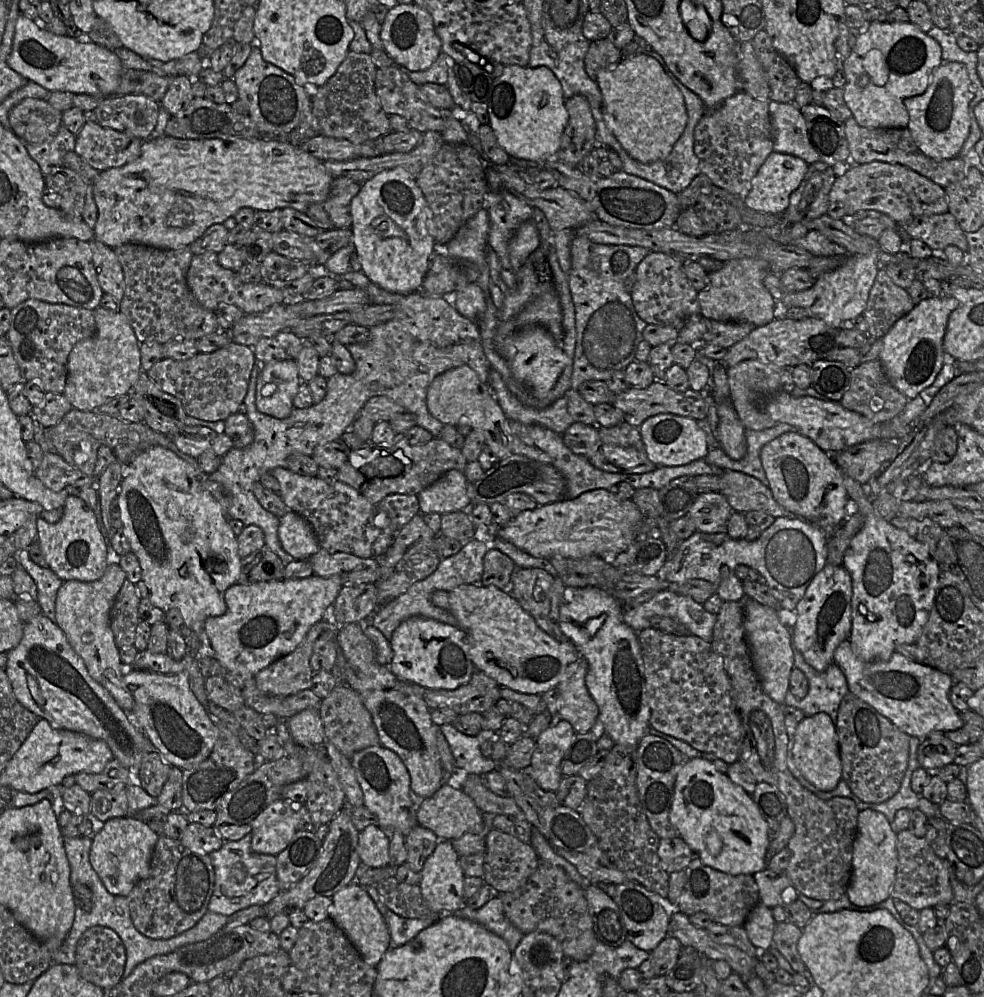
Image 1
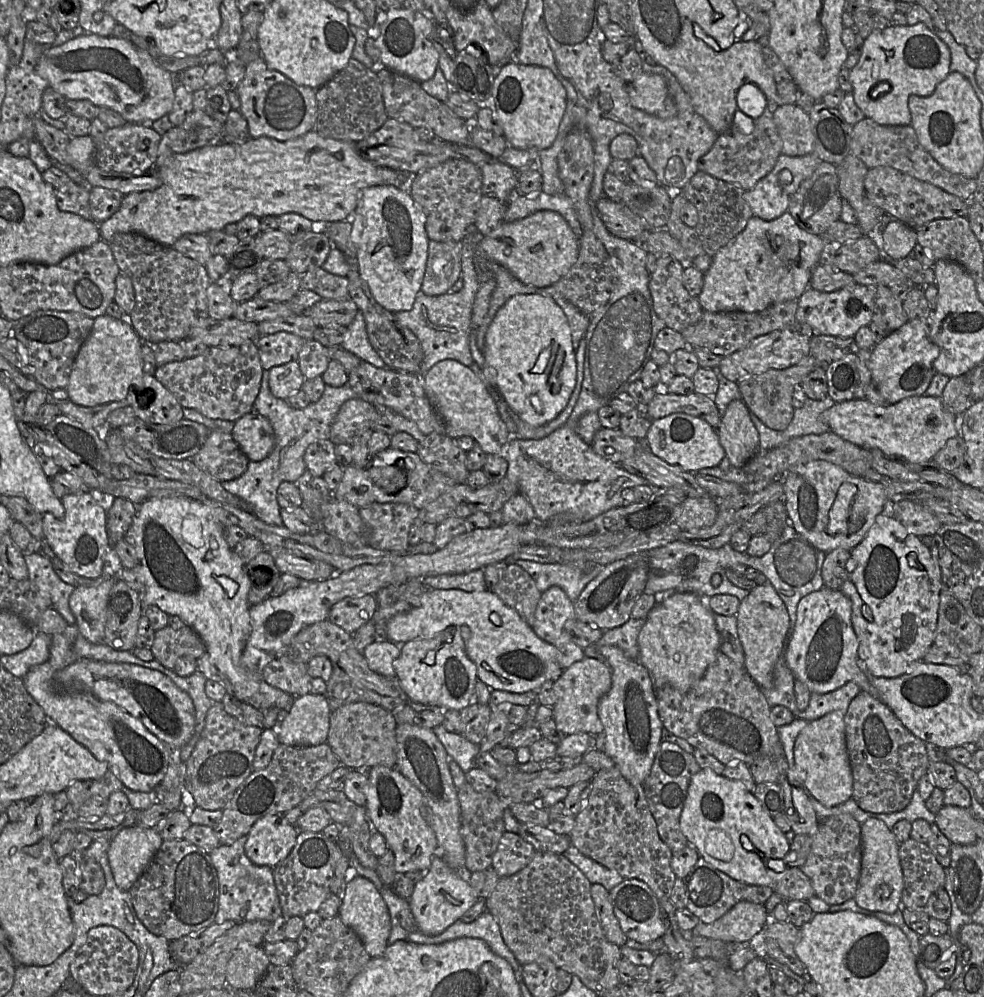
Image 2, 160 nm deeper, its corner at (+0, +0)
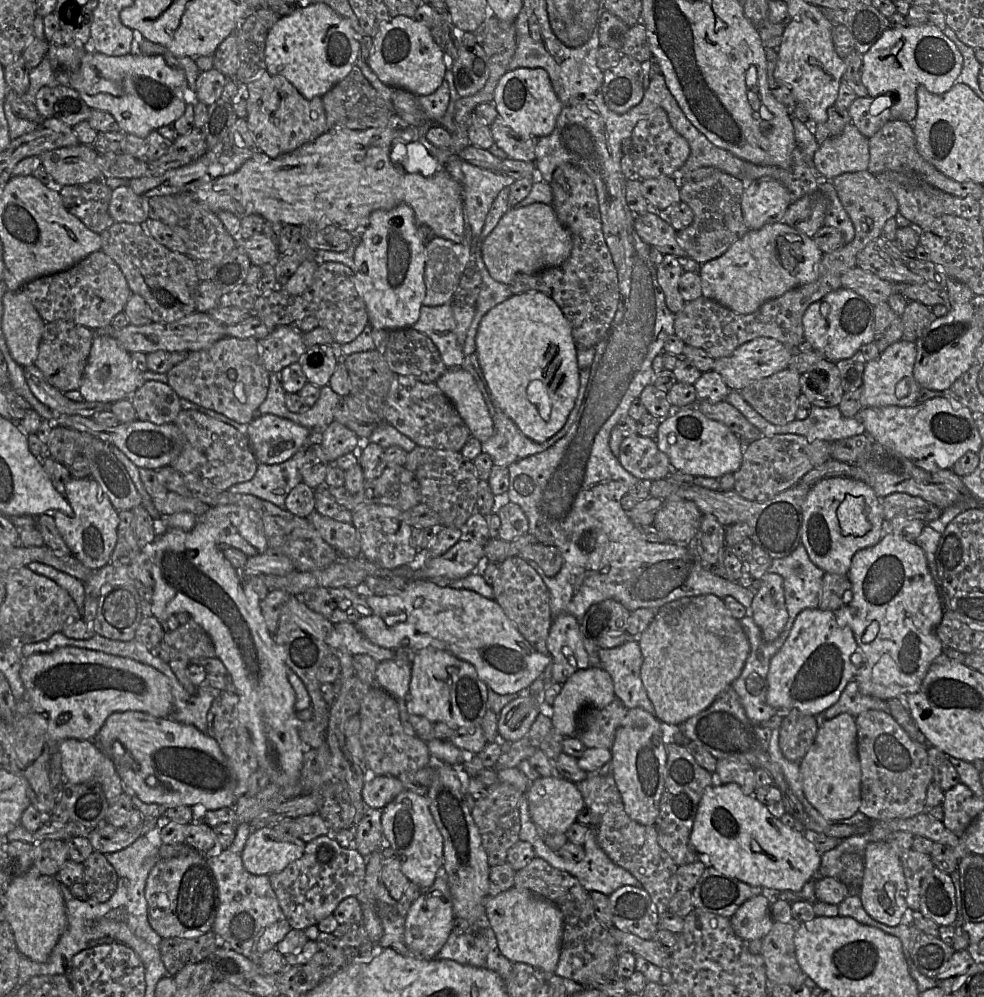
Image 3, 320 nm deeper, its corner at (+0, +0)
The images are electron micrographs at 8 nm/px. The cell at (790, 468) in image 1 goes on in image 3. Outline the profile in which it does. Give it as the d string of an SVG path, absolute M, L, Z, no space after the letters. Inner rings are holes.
M825 478L813 485L802 504L801 526L801 544L811 561L825 573L847 575L854 554L876 545L887 532L887 522L883 519L881 502L868 485L854 478Z

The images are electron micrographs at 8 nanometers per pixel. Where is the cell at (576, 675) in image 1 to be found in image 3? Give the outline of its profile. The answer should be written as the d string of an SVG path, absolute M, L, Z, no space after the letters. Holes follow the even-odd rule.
M597 666L578 670L562 684L561 691L554 700L552 705L553 716L551 718L553 727L564 737L575 736L579 716L584 709L588 707L602 709L615 698L613 681L606 670Z

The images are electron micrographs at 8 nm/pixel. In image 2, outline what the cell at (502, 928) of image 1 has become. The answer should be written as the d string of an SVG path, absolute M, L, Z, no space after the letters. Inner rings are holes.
M485 911L471 923L457 920L441 934L431 936L431 944L441 944L461 937L478 938L485 941L496 955L502 957L511 965L515 973L519 975L520 980L521 966L505 944L498 922L489 911Z

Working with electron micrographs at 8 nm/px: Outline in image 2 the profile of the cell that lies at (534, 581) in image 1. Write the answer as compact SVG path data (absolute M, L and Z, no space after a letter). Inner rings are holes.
M551 586L542 592L535 611L535 620L532 629L540 639L553 645L558 650L558 663L563 671L573 663L585 658L583 649L573 642L571 635L565 627L568 621L575 619L574 603L560 587Z

